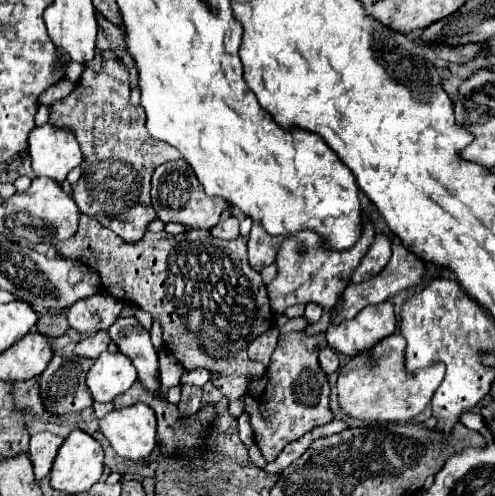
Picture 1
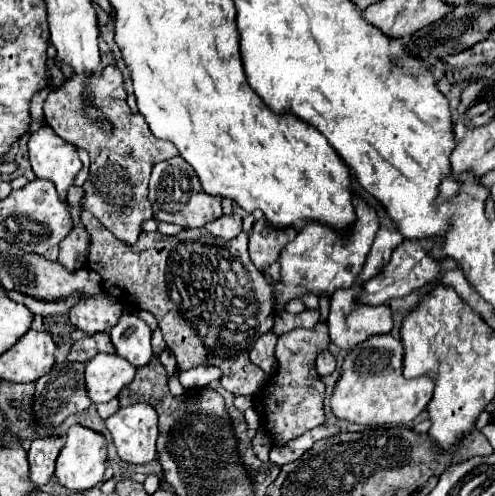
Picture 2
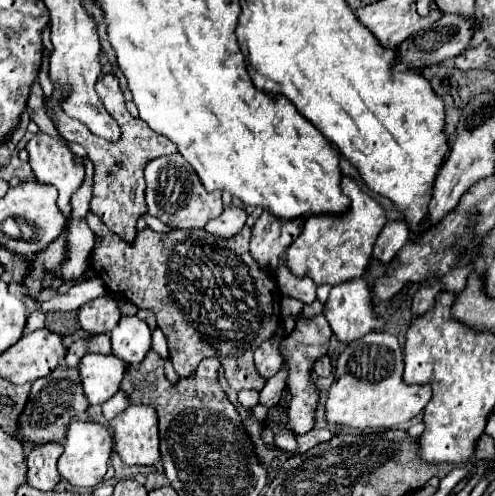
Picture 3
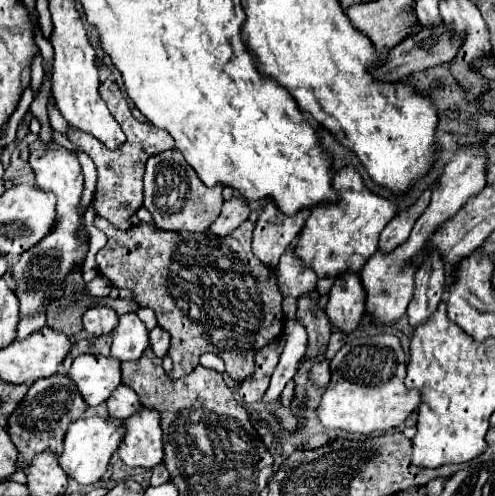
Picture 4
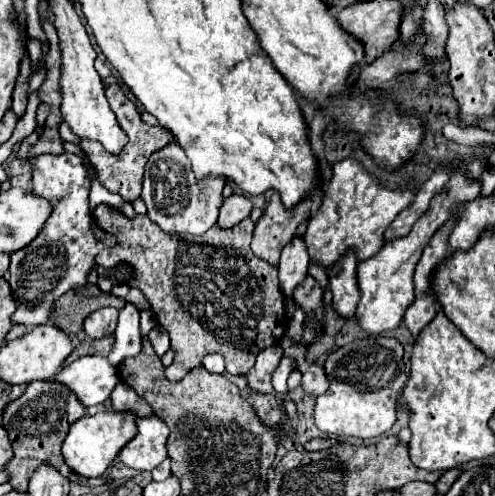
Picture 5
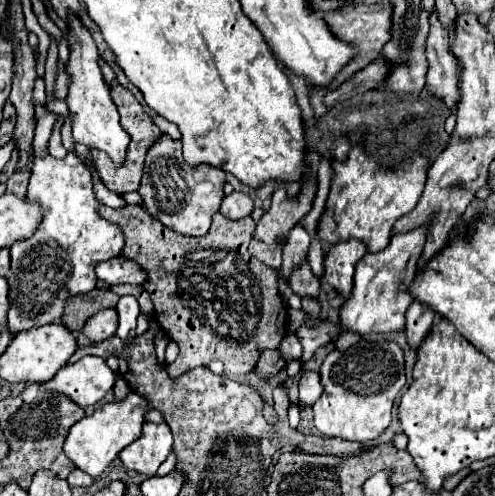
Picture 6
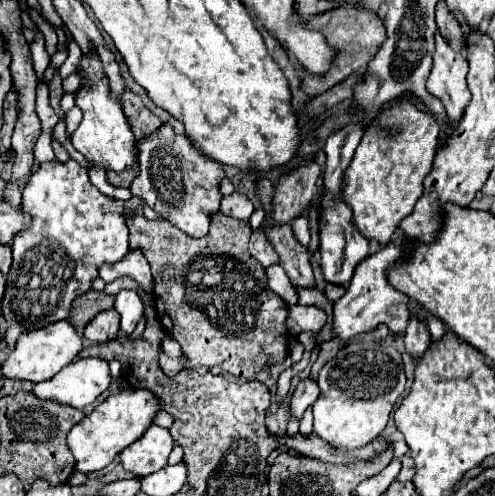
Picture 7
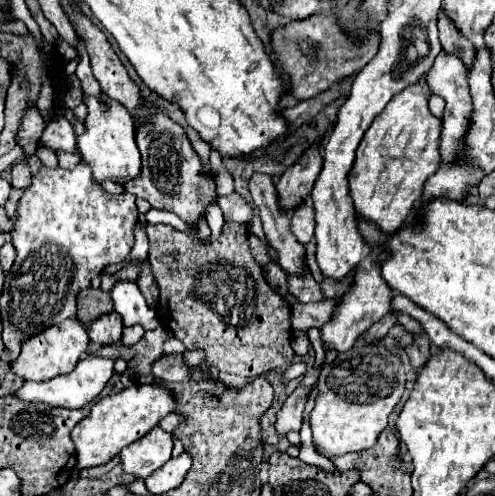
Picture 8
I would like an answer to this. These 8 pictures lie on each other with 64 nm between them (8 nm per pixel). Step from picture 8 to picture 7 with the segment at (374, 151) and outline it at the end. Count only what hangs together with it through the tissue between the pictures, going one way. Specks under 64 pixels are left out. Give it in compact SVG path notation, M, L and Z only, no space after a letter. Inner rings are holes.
M404 98L400 104L380 114L376 118L376 124L362 134L362 140L354 152L354 158L342 176L342 200L350 204L352 222L356 224L358 232L364 234L366 240L376 240L380 246L386 246L396 234L400 220L412 212L414 204L424 192L422 182L432 170L432 162L438 150L438 132L440 132L440 126L436 124L436 120L424 114L422 110L418 110L414 104L410 104Z

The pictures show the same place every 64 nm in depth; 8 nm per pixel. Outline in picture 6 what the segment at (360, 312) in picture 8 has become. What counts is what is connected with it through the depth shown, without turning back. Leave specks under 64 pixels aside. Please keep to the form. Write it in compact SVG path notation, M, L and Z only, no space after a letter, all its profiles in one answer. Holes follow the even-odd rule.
M428 224L414 228L412 232L406 234L394 234L390 238L390 244L382 252L364 254L358 260L352 296L340 306L340 318L344 328L358 334L368 334L368 332L392 334L404 330L406 308L414 302L408 288L416 274L416 262L422 254L426 232L428 232Z

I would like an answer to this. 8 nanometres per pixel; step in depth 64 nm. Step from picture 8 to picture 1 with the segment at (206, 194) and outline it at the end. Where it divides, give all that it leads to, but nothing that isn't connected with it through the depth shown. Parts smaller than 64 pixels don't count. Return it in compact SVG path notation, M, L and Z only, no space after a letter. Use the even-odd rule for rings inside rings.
M184 160L166 162L160 168L154 170L152 176L152 206L162 222L180 222L186 228L214 228L220 220L220 214L228 210L228 202L222 198L210 198L204 194L204 188L200 188L200 182L196 180L196 174Z

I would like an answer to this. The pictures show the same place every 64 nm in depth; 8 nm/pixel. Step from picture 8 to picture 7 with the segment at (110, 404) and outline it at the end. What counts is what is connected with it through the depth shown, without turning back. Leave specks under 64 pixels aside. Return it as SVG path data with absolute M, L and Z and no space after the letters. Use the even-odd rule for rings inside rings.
M126 388L100 402L92 414L84 416L80 424L68 432L68 448L76 460L76 468L84 474L104 470L126 446L136 442L146 432L152 418L160 410L158 404L158 398L150 390L134 388Z

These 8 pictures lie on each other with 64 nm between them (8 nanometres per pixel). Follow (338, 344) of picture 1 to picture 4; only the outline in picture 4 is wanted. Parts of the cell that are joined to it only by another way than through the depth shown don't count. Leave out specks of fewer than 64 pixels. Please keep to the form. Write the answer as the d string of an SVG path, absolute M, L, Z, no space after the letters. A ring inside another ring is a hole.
M348 272L334 280L324 312L330 324L344 334L352 334L360 328L364 316L364 286L356 274Z

